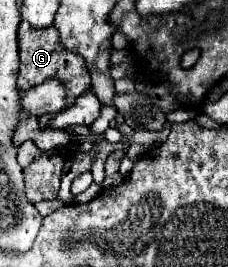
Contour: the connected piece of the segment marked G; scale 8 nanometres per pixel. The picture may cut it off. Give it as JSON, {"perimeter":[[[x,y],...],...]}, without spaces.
{"perimeter":[[[20,21],[18,25],[18,49],[20,49],[20,73],[18,73],[18,91],[28,91],[32,85],[40,85],[48,79],[60,79],[66,87],[64,101],[66,105],[74,105],[80,93],[86,93],[92,87],[90,71],[82,55],[72,53],[68,49],[60,47],[60,39],[54,27],[48,29],[30,29],[26,21]]]}

